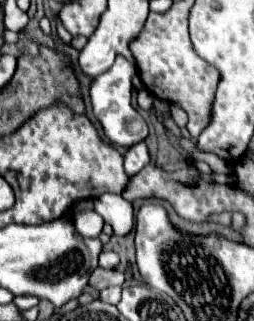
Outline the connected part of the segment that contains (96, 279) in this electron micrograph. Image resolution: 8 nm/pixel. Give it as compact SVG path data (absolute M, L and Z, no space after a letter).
M95 268L91 278L89 278L89 286L97 292L101 292L103 288L111 286L111 284L118 284L122 286L125 281L125 275L117 270L107 270L107 268Z

